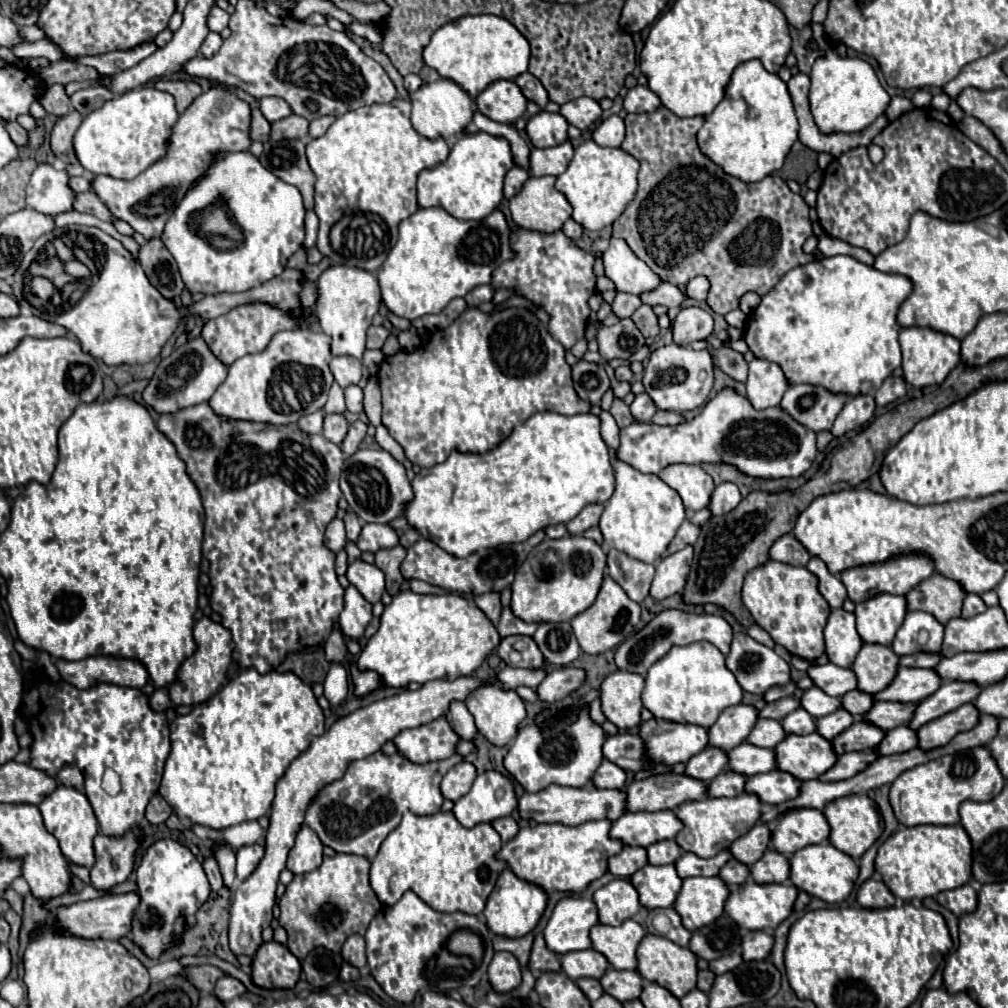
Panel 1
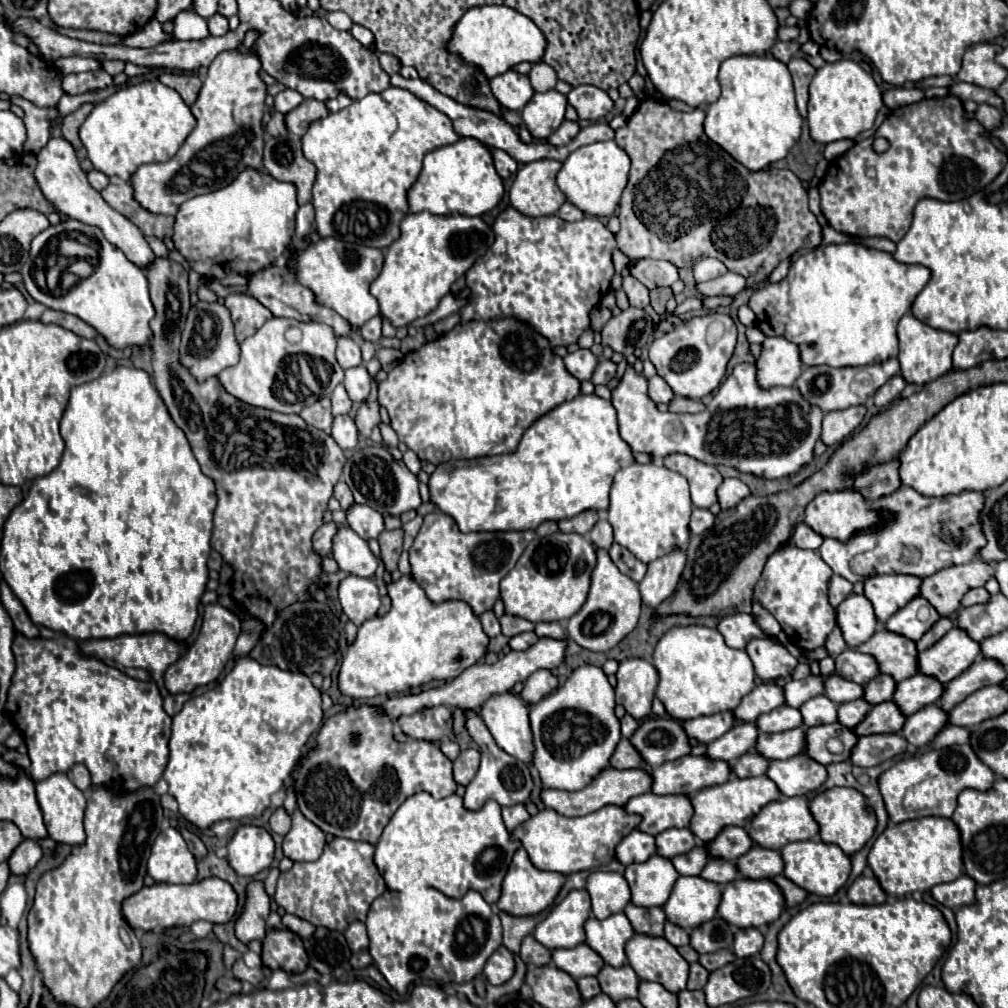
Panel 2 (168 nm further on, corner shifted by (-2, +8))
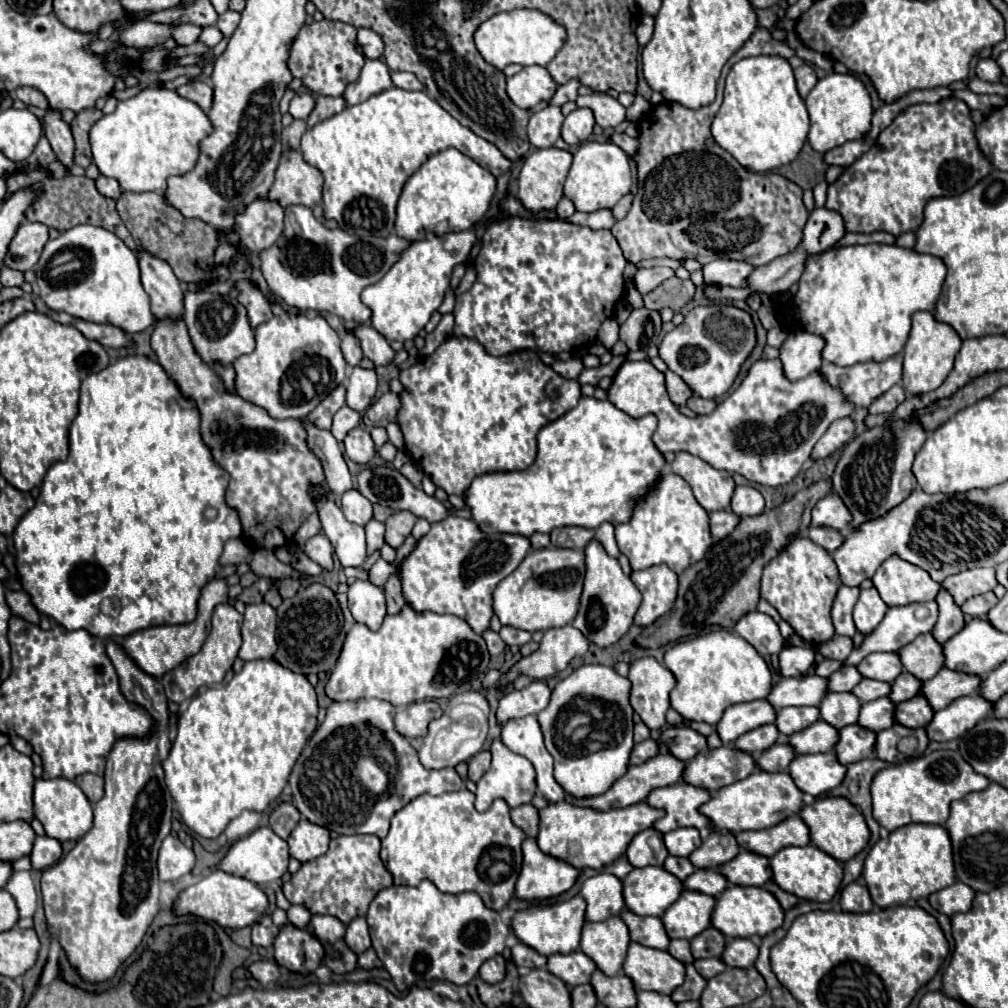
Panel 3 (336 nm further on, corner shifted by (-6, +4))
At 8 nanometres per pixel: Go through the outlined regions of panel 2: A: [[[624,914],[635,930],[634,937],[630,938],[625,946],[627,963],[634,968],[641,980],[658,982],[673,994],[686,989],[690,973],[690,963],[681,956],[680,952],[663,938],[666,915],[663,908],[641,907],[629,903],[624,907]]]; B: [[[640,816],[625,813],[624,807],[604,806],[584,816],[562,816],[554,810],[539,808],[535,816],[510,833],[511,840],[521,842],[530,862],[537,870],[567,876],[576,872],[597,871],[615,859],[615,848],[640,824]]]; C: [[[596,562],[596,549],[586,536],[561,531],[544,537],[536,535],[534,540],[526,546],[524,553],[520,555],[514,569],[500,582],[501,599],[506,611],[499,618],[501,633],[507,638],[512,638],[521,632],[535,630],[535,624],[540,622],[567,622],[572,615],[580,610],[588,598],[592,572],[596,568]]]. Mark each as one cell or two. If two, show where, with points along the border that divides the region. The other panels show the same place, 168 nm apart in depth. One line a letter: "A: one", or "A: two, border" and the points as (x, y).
A: two, border (635, 933), (642, 932), (662, 936)
B: one
C: two, border (506, 613), (524, 617), (534, 625)

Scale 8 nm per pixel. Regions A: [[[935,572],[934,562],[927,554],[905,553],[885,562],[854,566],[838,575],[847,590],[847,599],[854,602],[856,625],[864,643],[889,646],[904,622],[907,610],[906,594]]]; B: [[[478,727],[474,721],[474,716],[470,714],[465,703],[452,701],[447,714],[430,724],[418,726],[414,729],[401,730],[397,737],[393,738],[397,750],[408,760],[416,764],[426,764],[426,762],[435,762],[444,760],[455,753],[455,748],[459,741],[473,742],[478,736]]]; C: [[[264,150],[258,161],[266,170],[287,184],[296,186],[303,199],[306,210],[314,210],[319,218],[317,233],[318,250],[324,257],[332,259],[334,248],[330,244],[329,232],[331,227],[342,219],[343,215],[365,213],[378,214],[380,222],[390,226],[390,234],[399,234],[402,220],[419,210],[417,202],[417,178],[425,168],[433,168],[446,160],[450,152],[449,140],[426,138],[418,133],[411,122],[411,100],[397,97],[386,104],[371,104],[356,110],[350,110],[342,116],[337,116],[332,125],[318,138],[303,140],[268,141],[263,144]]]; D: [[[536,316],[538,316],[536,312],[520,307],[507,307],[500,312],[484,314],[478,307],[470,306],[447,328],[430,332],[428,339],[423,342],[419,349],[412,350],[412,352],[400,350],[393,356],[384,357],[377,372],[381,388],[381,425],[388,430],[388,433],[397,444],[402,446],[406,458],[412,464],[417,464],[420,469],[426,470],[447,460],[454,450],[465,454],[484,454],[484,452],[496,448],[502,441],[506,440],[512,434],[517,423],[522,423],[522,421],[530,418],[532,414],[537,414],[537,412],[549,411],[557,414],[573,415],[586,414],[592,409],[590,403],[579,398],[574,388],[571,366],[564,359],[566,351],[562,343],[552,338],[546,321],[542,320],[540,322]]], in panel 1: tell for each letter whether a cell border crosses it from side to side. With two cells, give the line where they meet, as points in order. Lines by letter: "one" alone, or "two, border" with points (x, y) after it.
A: two, border (904, 595), (881, 592), (867, 597), (856, 604)
B: two, border (445, 715), (451, 729), (461, 740)
C: two, border (306, 142), (304, 150), (306, 161), (316, 178), (314, 182), (313, 208)
D: one

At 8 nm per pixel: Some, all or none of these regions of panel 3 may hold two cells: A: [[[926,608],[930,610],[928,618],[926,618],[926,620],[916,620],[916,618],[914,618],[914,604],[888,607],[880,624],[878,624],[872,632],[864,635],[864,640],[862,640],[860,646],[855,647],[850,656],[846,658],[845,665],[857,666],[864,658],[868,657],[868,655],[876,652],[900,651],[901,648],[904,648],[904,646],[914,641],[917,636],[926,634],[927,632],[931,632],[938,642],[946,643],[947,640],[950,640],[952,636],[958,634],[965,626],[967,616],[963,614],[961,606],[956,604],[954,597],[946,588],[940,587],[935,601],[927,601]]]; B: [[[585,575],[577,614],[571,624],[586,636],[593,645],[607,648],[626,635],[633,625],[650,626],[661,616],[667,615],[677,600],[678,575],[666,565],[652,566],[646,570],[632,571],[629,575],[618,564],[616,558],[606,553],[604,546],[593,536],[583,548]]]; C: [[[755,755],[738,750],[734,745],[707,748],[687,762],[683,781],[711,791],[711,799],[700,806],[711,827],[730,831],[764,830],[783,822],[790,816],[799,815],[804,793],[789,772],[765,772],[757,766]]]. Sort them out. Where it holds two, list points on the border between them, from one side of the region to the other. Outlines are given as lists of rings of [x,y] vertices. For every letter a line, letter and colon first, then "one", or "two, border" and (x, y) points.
A: two, border (935, 600), (938, 614), (931, 633)
B: two, border (629, 575), (629, 579), (641, 594), (639, 605), (632, 619), (633, 624)
C: two, border (758, 769), (735, 781), (712, 792)

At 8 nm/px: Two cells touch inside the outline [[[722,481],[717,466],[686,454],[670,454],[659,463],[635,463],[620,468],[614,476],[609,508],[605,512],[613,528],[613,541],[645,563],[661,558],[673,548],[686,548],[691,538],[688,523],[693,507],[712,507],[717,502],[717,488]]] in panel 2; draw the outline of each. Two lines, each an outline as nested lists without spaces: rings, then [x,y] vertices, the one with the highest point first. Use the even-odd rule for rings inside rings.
[[[677,453],[665,456],[662,463],[668,470],[686,478],[693,507],[709,509],[717,502],[717,488],[723,481],[717,466]]]
[[[651,461],[649,464],[631,464],[616,472],[609,493],[609,508],[605,516],[613,528],[613,541],[628,548],[641,562],[650,563],[668,554],[673,548],[687,547],[691,538],[688,523],[692,509],[693,502],[686,478],[678,472],[668,470],[662,462]]]

